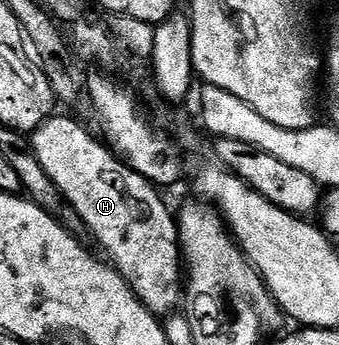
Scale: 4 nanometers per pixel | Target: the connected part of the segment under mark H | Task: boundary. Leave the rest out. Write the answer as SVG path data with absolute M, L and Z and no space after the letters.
M54 115L33 130L31 148L43 171L47 171L67 205L77 212L78 219L93 232L94 239L105 248L104 256L111 262L117 274L145 304L147 311L158 319L168 318L177 309L176 305L180 301L182 304L183 301L183 261L174 210L169 210L157 198L158 190L152 181L139 175L128 165L119 163L117 154L94 137L79 122L72 121L69 117Z

